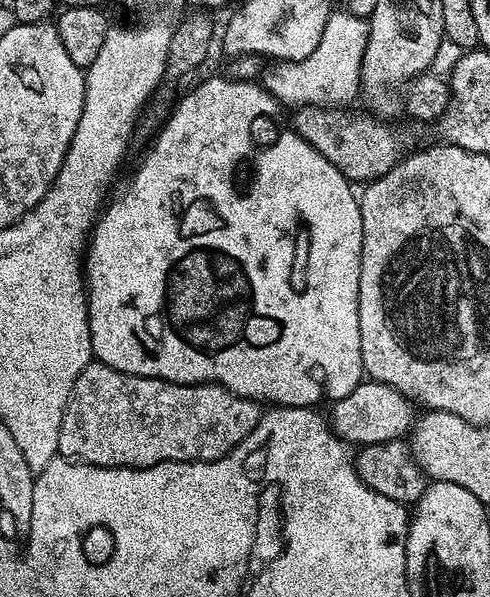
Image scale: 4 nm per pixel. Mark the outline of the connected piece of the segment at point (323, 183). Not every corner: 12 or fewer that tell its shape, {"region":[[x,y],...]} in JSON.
{"region":[[213,76],[83,257],[94,357],[308,408],[363,383],[363,218]]}

